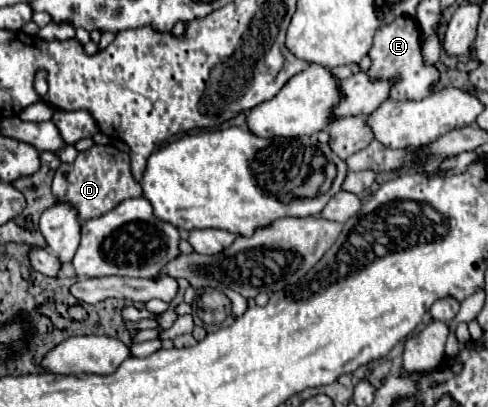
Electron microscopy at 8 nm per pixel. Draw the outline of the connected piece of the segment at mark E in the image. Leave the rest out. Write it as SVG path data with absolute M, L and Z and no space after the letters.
M398 17L390 25L380 27L374 35L374 45L368 53L372 57L370 77L400 77L400 81L390 89L390 99L396 101L418 101L426 95L430 95L430 87L438 81L438 71L432 65L424 65L422 53L420 53L420 29L410 17Z

